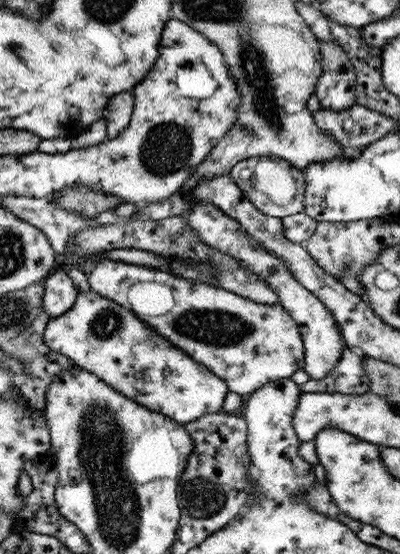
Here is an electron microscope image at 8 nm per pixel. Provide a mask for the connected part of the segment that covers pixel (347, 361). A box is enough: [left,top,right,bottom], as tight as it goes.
[299,347,370,395]

